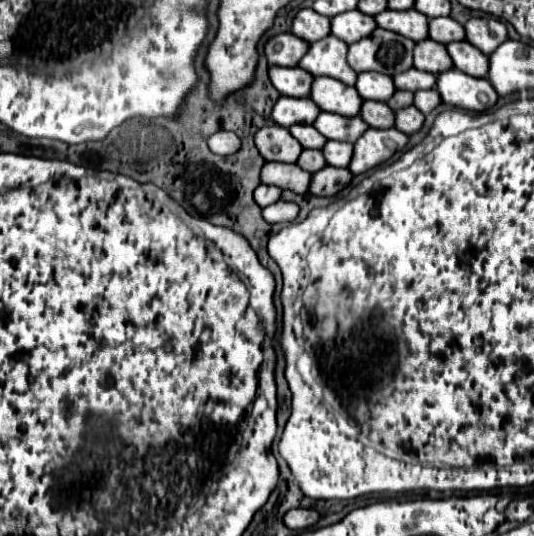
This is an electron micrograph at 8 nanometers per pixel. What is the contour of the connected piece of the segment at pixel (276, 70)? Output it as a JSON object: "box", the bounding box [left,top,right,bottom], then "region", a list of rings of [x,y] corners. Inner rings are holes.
{"box":[269,67,313,97],"region":[[[269,67],[273,87],[287,97],[309,97],[313,75],[299,67]]]}

